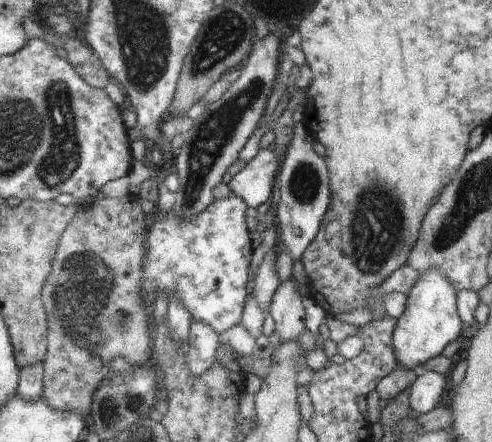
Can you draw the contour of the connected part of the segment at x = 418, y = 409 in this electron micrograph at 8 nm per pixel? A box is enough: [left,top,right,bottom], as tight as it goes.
[408,370,446,415]

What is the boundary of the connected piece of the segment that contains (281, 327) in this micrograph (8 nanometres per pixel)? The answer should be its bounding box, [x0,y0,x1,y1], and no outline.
[270,277,306,342]

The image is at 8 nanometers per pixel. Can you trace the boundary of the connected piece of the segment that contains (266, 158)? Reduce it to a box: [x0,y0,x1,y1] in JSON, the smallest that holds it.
[227,149,279,208]

